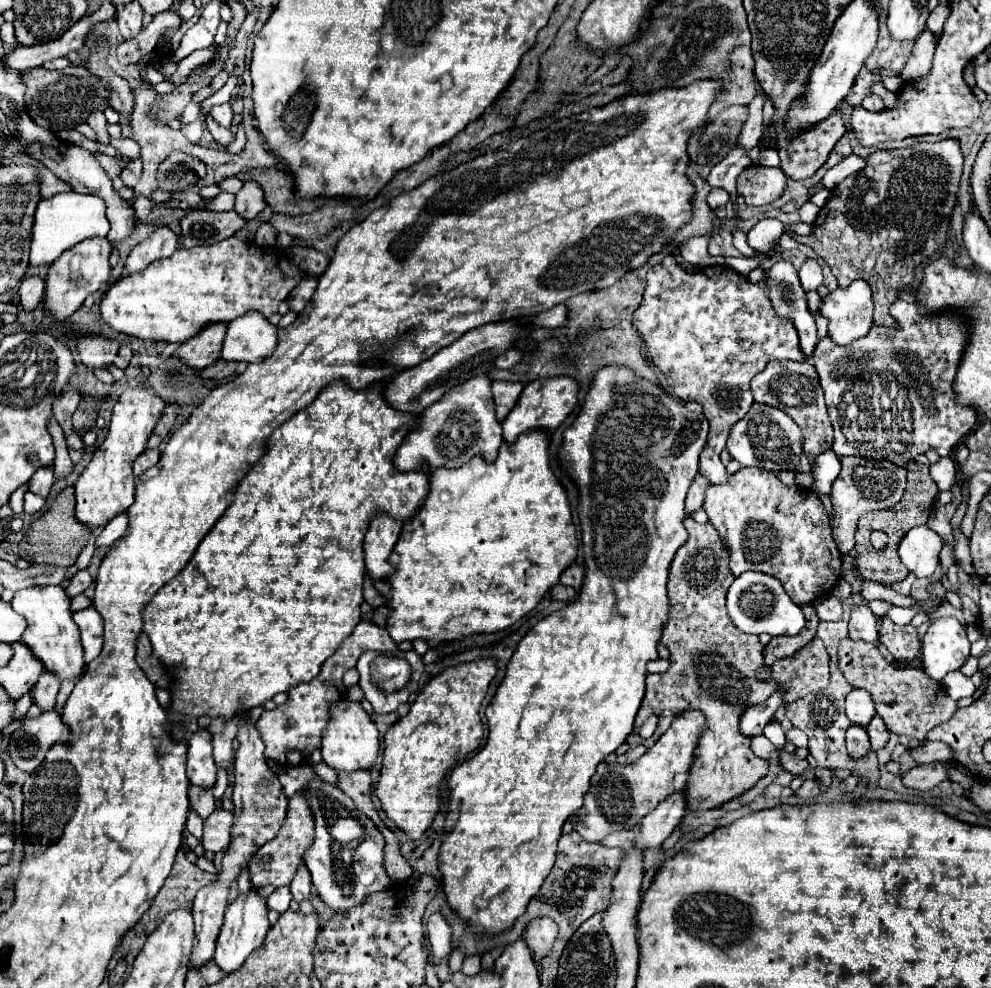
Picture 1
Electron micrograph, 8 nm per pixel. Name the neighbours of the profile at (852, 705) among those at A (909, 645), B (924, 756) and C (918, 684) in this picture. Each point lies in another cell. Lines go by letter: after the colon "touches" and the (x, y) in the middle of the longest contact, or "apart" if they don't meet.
A: apart
B: apart
C: touches (870, 697)

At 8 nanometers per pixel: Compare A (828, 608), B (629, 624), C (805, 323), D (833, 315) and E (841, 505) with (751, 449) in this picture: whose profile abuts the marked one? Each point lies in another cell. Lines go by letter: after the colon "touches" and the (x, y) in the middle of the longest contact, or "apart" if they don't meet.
A: apart
B: apart
C: apart
D: apart
E: apart

